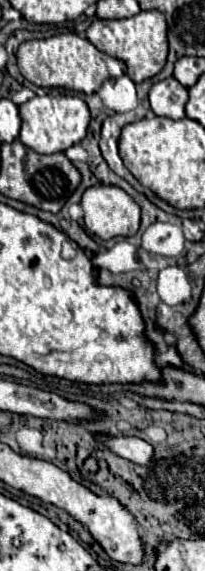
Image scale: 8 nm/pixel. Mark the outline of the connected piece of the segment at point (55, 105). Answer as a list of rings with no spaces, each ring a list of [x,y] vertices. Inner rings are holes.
[[[43,95],[33,97],[19,107],[21,117],[21,143],[35,153],[59,153],[71,145],[77,145],[87,135],[89,109],[83,99],[75,95]]]

